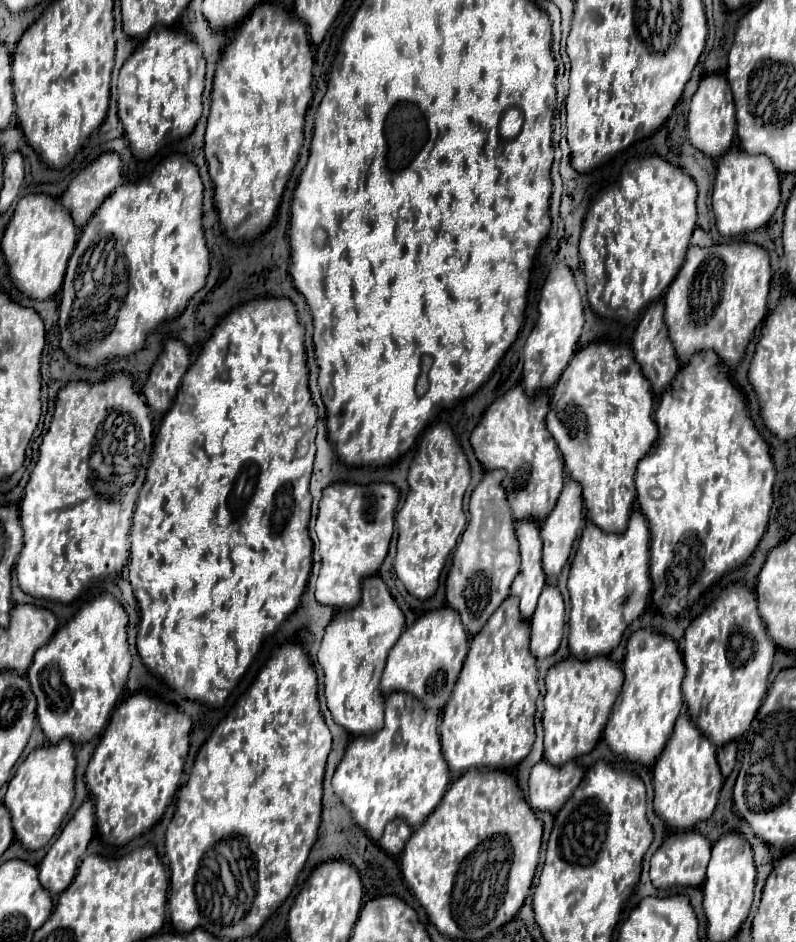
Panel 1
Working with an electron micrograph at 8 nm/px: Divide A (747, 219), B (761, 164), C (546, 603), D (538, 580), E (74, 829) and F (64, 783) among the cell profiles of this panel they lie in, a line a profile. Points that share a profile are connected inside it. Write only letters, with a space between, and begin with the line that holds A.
A B
C
D
E
F

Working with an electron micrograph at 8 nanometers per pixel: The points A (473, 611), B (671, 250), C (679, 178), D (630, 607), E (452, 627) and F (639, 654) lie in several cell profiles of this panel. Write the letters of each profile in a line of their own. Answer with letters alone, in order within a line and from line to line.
A
B C
D
E
F

